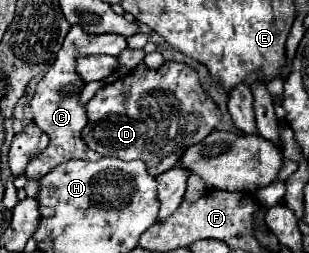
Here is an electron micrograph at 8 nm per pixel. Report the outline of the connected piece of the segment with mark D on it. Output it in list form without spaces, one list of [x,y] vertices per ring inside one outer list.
[[[141,61],[117,83],[103,85],[85,105],[85,111],[87,125],[81,137],[89,149],[123,161],[141,159],[153,177],[173,169],[185,147],[205,139],[221,119],[217,105],[201,89],[195,69],[175,61],[163,63],[159,69],[149,69]]]

